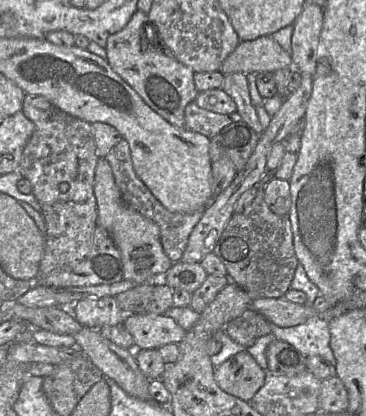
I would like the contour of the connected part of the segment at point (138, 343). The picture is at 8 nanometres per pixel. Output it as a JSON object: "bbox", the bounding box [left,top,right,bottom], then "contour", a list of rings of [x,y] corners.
{"bbox":[122,314,186,349],"contour":[[[126,314],[122,325],[133,336],[135,349],[159,349],[169,343],[179,344],[186,334],[181,325],[165,314]]]}

